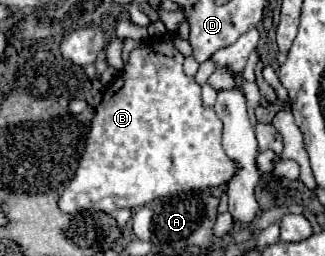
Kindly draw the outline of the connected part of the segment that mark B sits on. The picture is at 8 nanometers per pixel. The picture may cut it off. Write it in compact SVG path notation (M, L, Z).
M169 35L163 41L143 41L141 47L137 47L135 51L131 51L129 61L125 63L119 81L107 89L103 93L103 101L101 105L95 109L95 117L93 117L93 125L91 131L87 135L87 145L85 145L85 153L79 161L79 167L75 171L75 177L71 179L71 183L67 185L65 193L59 199L59 209L65 213L75 213L75 211L83 211L83 209L97 209L97 211L105 211L105 213L113 213L121 207L129 207L129 209L137 209L143 207L151 201L169 197L178 194L179 191L193 191L193 189L209 189L209 187L221 187L227 185L231 181L231 177L235 177L235 173L239 171L239 167L235 165L235 161L231 161L231 157L227 157L223 143L221 143L221 135L223 135L223 123L219 121L217 113L213 107L205 107L201 101L201 85L197 85L197 81L193 77L187 77L183 73L183 61L185 57L179 53L179 49L175 47L175 35Z

